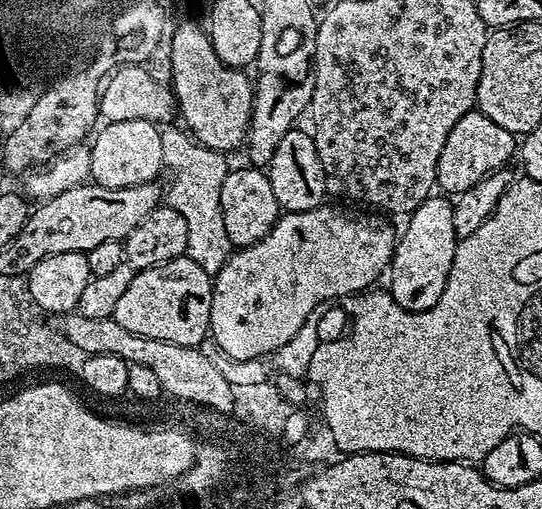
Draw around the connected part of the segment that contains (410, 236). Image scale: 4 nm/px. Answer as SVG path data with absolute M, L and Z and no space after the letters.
M433 195L423 201L413 213L407 214L404 233L399 234L396 252L392 254L392 298L408 313L421 313L438 299L442 299L442 291L446 291L446 283L450 279L450 267L454 263L454 255L458 238L454 229L453 202L444 195Z

